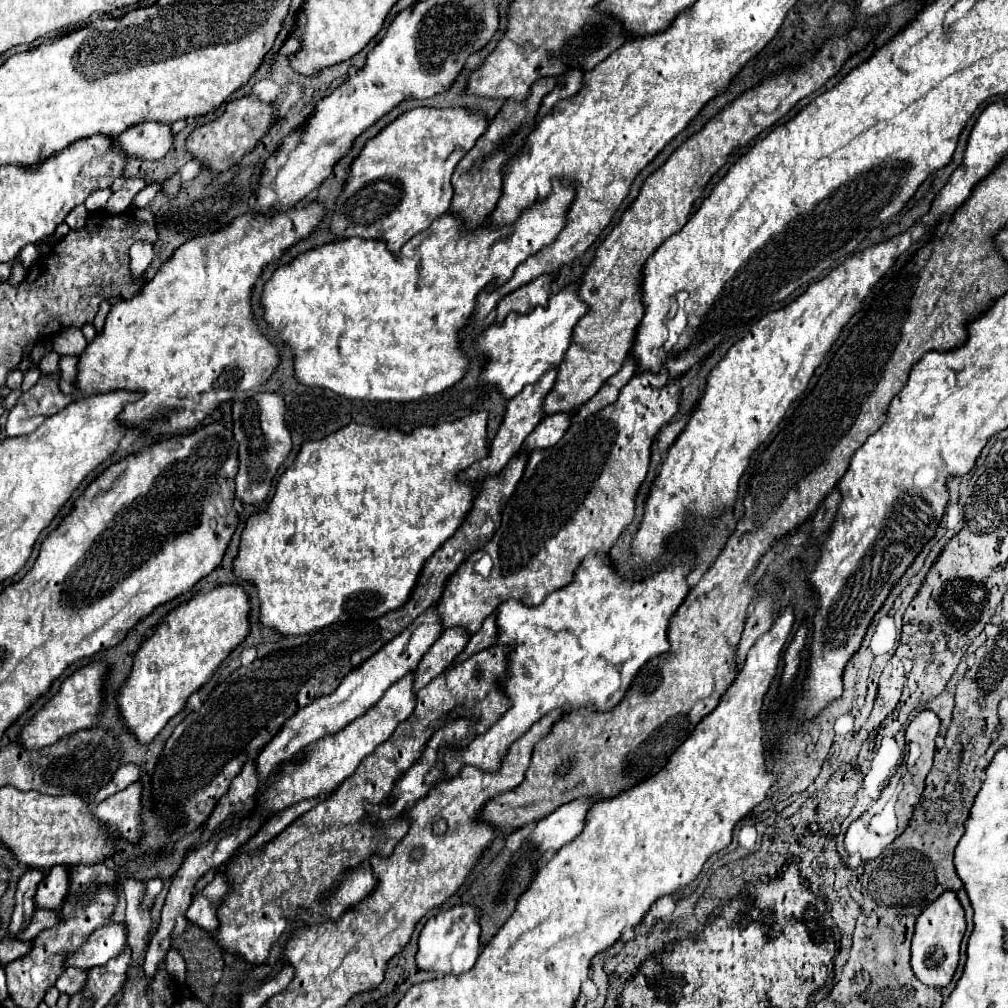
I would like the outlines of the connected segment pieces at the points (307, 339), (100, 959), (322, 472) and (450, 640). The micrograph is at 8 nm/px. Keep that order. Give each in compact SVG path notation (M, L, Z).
M555 181L553 193L541 201L535 203L529 211L525 211L525 215L521 215L521 219L511 225L511 227L503 227L497 231L489 231L485 229L485 225L477 227L475 231L471 231L469 235L461 235L459 233L459 219L455 219L451 213L445 213L443 217L435 219L431 223L429 229L417 233L415 237L411 237L403 249L399 259L395 259L387 247L383 247L383 243L375 241L375 239L339 239L321 247L315 247L311 251L301 253L299 257L295 257L291 263L277 267L277 271L273 273L273 277L265 283L263 291L261 291L261 307L263 307L263 321L271 327L273 335L277 341L285 343L291 353L293 353L293 363L295 363L295 381L299 381L305 387L321 387L321 389L329 389L337 395L343 395L345 399L357 399L357 401L417 401L423 395L435 395L441 393L443 389L455 385L465 369L469 359L463 355L463 351L459 349L459 331L465 327L471 311L475 309L475 297L481 289L485 289L485 285L491 279L497 279L497 283L505 283L507 279L511 279L515 267L525 261L529 255L537 253L539 249L543 249L545 245L549 245L551 241L555 241L555 237L559 235L559 231L565 225L565 213L567 207L571 205L573 199L573 191L569 187L563 187L559 181Z
M109 923L91 935L87 947L75 955L75 963L71 967L97 967L105 965L109 959L119 957L127 947L127 925L125 923Z
M473 413L457 421L437 423L437 425L423 425L417 427L413 433L403 433L399 429L377 429L369 425L349 423L347 427L319 439L303 443L295 463L281 475L279 485L275 489L273 499L269 501L265 511L253 513L247 519L247 525L241 533L239 551L233 561L233 575L237 579L249 581L257 589L259 599L259 623L263 629L273 629L283 637L299 637L311 631L319 631L331 623L349 621L349 619L375 619L395 607L401 607L411 595L411 583L415 583L415 575L419 575L419 567L423 567L425 559L431 557L463 523L467 509L471 509L471 499L475 491L471 485L463 485L455 479L455 475L475 461L487 455L487 413Z
M443 631L441 637L429 647L429 651L423 655L419 665L413 671L413 691L417 693L421 687L425 687L431 679L439 675L445 667L451 665L455 655L463 651L465 643L469 641L469 635L463 635L463 631Z

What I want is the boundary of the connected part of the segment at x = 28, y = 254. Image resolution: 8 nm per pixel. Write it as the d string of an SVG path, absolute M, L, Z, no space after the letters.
M27 245L27 247L25 247L21 253L19 253L19 261L21 261L21 263L27 267L27 269L29 269L29 267L31 267L31 265L37 261L37 257L39 257L39 255L37 255L35 245Z

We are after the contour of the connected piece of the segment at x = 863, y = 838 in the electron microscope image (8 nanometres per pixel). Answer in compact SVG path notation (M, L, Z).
M921 711L905 731L905 757L897 773L891 777L889 785L881 791L879 799L869 805L869 809L855 821L845 833L845 851L849 855L859 855L861 861L871 861L881 855L881 851L891 845L907 827L915 805L925 787L925 777L933 765L935 737L939 731L939 717L933 711Z

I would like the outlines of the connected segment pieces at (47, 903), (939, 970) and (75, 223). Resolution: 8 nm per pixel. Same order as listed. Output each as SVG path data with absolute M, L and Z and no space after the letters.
M55 865L47 873L47 877L37 885L33 903L39 909L57 909L63 903L65 893L67 893L67 867Z
M945 891L943 897L935 899L931 907L919 915L911 945L911 967L915 977L927 987L947 987L955 975L959 963L959 945L965 935L965 913L953 891Z
M79 205L79 207L75 207L75 211L71 211L71 215L67 215L65 223L71 229L79 229L85 225L85 219L87 219L87 209L85 209L85 205Z

